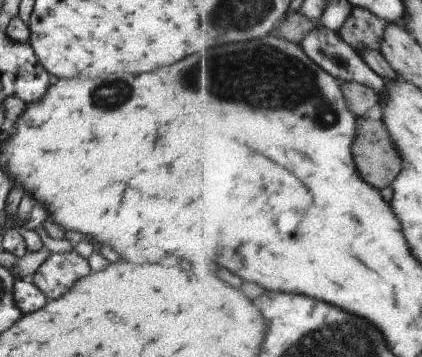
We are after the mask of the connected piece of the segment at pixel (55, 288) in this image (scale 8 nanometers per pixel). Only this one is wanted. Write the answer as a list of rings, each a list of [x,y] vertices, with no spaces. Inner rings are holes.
[[[74,250],[70,253],[51,253],[29,281],[41,290],[47,300],[54,300],[90,272],[87,260],[79,257]]]

